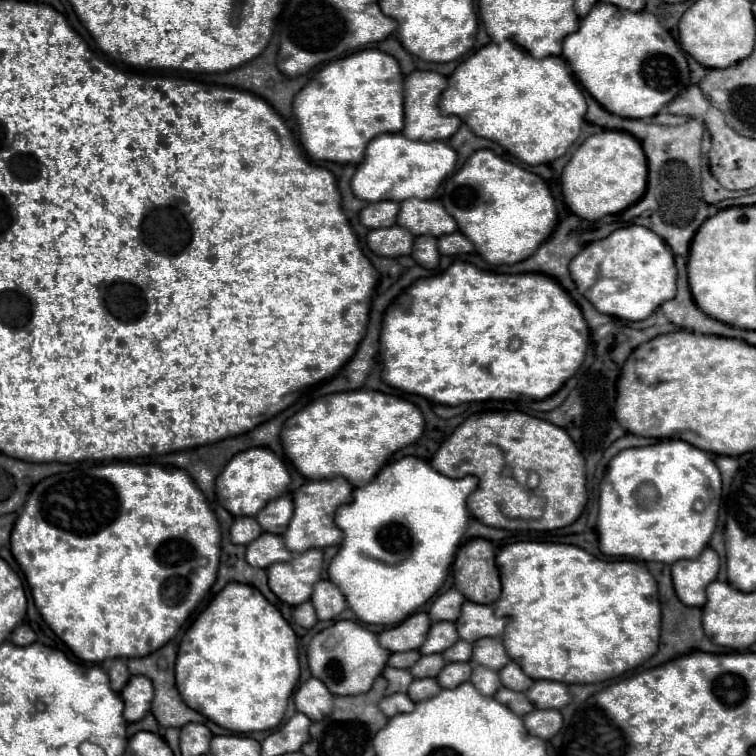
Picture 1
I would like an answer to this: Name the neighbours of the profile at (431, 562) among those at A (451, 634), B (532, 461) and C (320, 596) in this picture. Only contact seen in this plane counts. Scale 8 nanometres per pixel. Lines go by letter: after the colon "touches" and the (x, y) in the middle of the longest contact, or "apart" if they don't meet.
A: apart
B: touches (458, 478)
C: touches (339, 590)

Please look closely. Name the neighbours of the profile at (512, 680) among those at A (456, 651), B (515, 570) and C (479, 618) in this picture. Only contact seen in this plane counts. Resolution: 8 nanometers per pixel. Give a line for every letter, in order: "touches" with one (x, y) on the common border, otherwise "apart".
A: apart
B: touches (522, 670)
C: apart

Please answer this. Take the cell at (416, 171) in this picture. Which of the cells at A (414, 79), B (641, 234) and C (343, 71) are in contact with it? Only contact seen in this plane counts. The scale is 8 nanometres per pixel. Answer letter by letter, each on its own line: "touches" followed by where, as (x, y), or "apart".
A: touches (416, 139)
B: apart
C: touches (373, 138)

